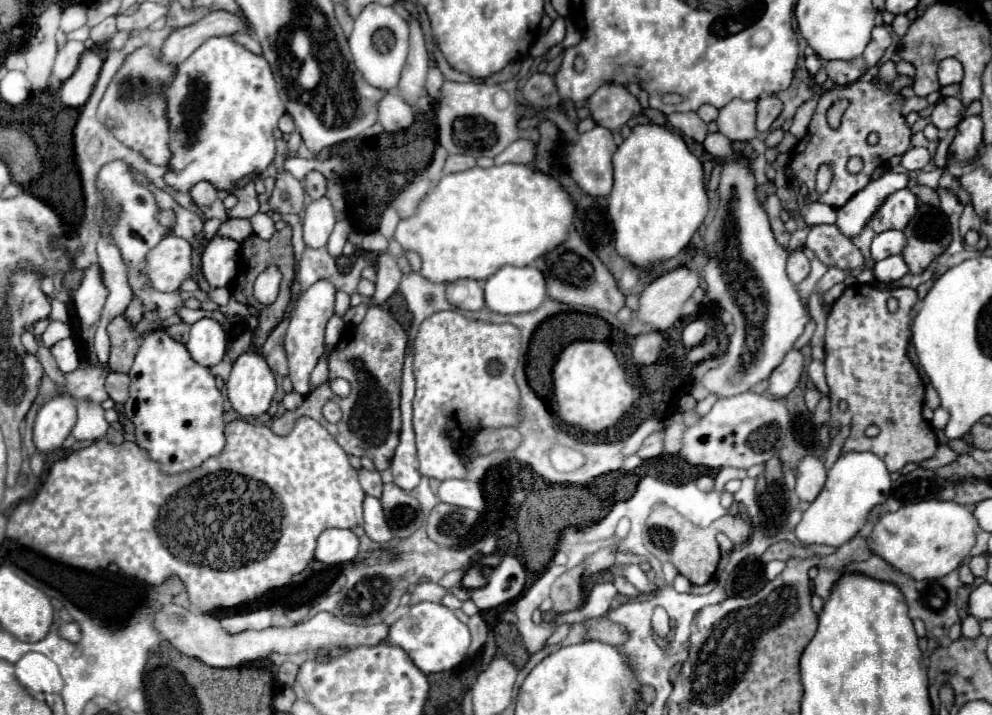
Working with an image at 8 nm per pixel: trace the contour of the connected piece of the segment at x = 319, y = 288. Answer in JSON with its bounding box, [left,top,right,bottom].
[284,280,336,394]

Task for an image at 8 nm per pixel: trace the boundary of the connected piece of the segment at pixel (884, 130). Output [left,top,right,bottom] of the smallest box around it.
[790,76,912,208]

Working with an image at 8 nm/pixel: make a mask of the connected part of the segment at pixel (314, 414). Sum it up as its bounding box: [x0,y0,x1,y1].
[270,306,408,470]

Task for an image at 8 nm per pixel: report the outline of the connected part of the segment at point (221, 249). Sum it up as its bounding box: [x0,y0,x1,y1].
[202,236,240,286]

